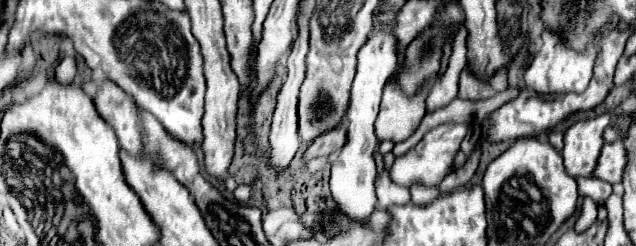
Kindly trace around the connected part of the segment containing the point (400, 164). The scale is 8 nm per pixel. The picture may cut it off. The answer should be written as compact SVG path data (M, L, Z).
M446 122L446 124L432 128L430 132L426 132L422 136L422 140L414 148L410 148L404 156L398 156L394 160L394 164L390 168L392 182L396 182L400 186L410 186L410 182L440 182L448 174L448 170L452 166L452 158L456 156L458 148L468 132L470 132L468 122L462 122L462 124L460 122Z

